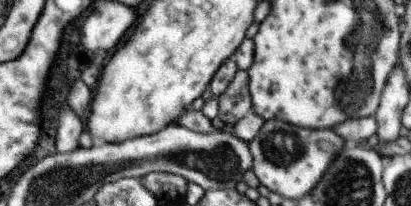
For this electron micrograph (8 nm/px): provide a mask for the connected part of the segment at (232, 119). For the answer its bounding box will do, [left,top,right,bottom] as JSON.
[218,69,252,125]

